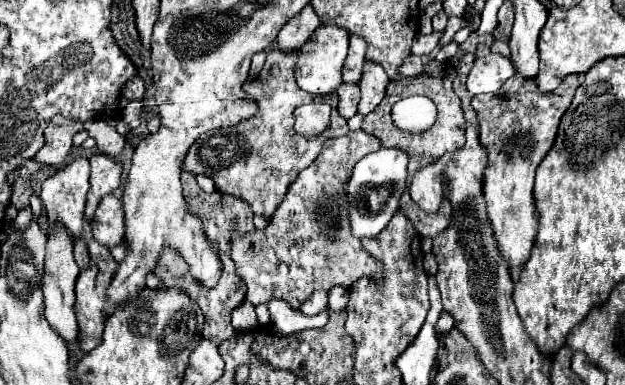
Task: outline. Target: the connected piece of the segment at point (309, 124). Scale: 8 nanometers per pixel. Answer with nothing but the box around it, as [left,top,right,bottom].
[294,103,330,137]

